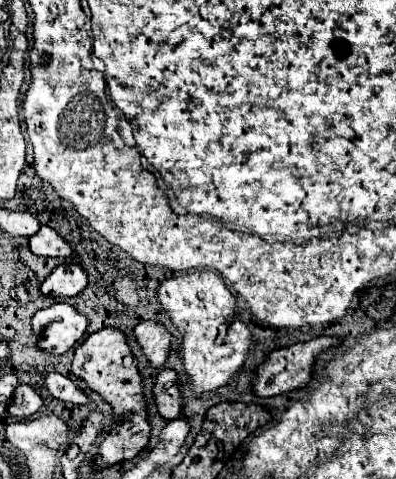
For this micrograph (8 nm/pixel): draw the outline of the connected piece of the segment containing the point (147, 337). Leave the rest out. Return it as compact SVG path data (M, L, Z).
M143 321L135 327L133 331L139 347L143 349L147 361L149 361L149 367L151 369L159 369L167 355L169 355L169 343L171 343L171 333L155 323L155 321Z

